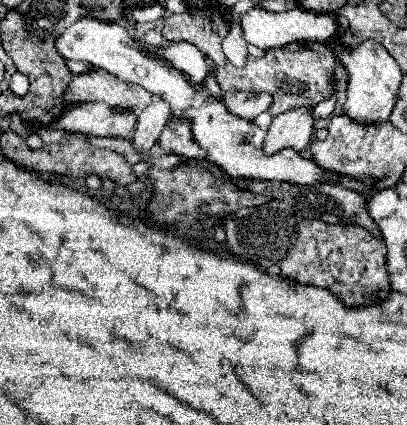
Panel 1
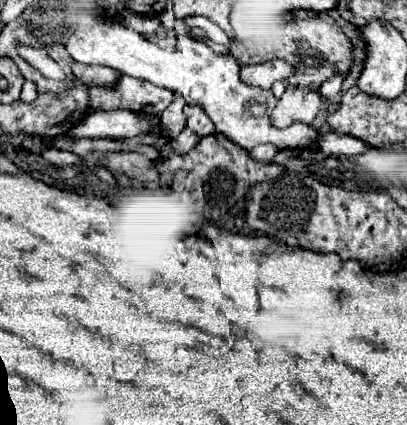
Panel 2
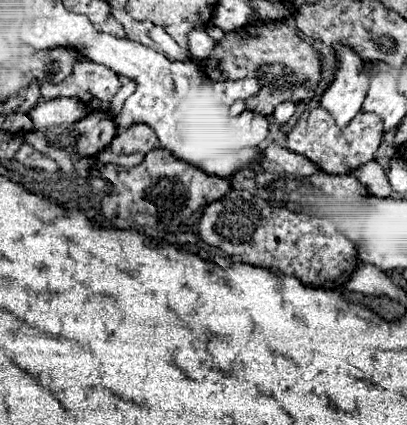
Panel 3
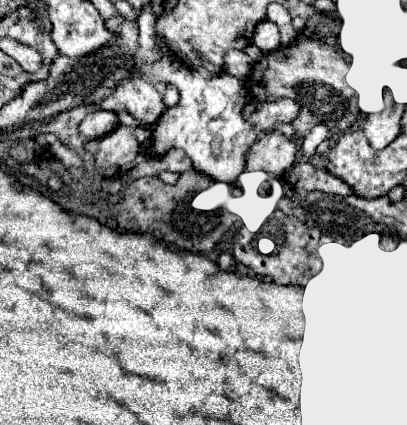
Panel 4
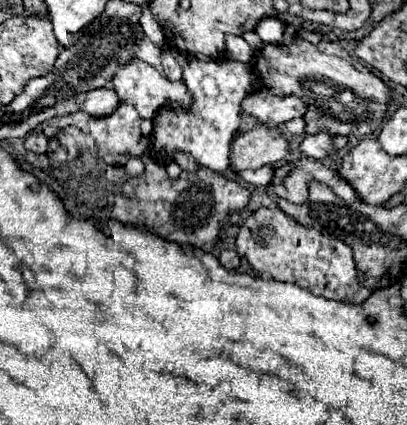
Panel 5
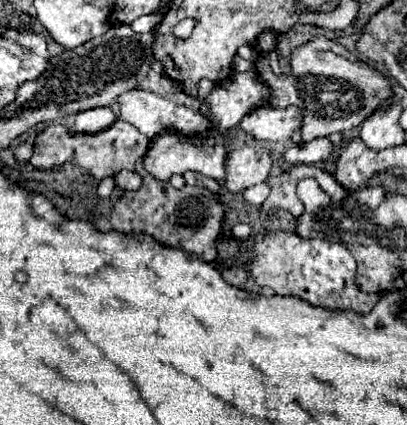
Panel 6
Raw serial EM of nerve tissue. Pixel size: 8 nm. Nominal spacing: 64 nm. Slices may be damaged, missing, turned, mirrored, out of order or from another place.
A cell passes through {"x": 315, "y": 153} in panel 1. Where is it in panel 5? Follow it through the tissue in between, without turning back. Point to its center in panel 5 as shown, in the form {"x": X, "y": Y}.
{"x": 378, "y": 178}

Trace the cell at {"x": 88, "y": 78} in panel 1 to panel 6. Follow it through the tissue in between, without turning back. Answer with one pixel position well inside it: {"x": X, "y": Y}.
{"x": 152, "y": 115}

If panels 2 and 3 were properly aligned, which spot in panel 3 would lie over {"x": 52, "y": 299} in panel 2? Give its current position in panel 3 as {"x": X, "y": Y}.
{"x": 5, "y": 296}

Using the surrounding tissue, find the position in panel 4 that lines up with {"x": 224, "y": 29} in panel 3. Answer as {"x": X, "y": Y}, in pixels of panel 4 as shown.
{"x": 260, "y": 46}

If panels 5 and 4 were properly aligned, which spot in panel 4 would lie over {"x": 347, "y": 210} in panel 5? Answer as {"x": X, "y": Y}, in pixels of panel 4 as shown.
{"x": 343, "y": 208}

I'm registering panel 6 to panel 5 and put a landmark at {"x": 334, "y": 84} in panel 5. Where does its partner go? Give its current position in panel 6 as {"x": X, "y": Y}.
{"x": 325, "y": 81}

